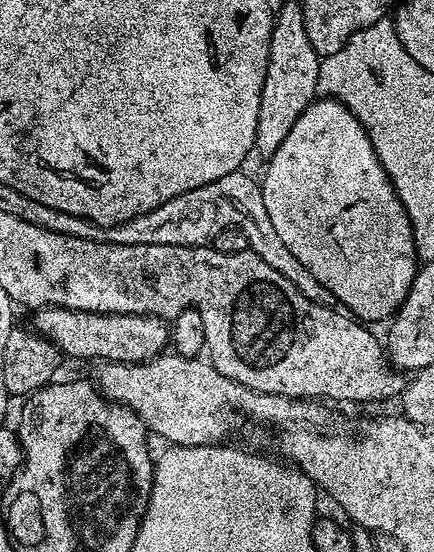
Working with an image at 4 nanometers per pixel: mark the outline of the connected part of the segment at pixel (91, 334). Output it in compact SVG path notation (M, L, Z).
M53 305L45 309L35 310L34 317L36 317L35 332L50 343L54 343L65 358L77 357L80 361L92 361L91 363L153 361L165 352L170 341L169 326L158 317L87 313L86 311L74 311Z

